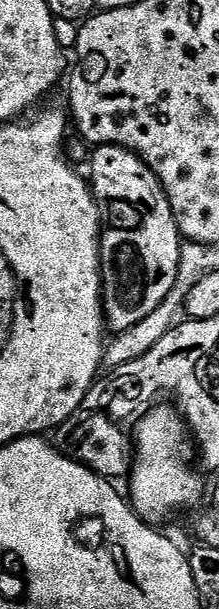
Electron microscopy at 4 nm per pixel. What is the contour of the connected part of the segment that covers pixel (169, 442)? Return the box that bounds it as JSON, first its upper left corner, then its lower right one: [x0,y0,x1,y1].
[129,404,203,522]

